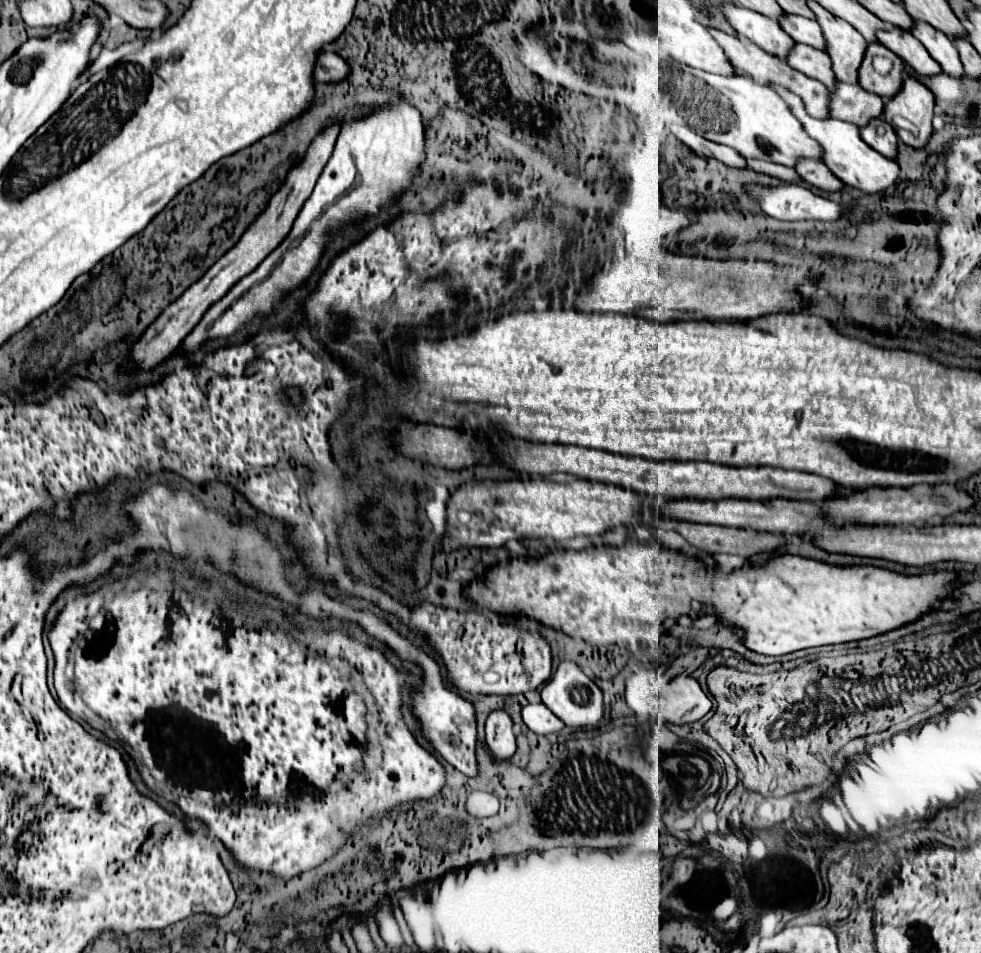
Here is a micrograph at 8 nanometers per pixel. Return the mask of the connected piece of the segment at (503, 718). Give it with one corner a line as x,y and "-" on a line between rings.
493,711
485,723
485,741
493,757
509,759
515,753
515,731
513,721
505,711

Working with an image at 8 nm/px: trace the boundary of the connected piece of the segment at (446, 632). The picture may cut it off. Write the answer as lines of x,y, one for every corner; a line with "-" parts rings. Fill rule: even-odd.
345,569
345,577
353,585
347,591
357,593
359,597
377,603
383,611
395,613
411,629
415,629
419,633
427,633
429,635
429,645
439,651
439,655
441,655
441,659
445,663
449,681
455,687
459,687
461,691
483,693
483,695
517,695
517,693
525,693
529,689
537,689
541,683
545,683
551,677
551,661
553,661
551,645
549,645
549,641
539,631
525,631
525,629
521,629
517,625
511,625
511,623
499,623
499,619
491,619
485,609
477,609
477,611
469,611
469,613
459,613
455,609
435,607
435,605
431,605
427,601
423,601
419,607
407,607
407,605
401,605
399,601
395,601
389,593
385,593
385,591
373,587
373,585
365,585
363,581
355,581
347,573
347,569
-
521,633
523,633
523,649
519,651
517,643
521,639

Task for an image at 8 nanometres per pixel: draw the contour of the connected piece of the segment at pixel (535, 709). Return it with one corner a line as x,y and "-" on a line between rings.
527,703
521,709
521,717
523,723
537,735
551,735
551,733
559,733
565,725
561,719
557,719
543,703

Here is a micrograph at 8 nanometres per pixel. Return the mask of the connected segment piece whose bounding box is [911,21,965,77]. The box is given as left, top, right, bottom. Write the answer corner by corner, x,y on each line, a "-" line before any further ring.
915,21
911,27
913,35
925,45
925,49
929,51
929,55
941,65
941,69
953,77
961,77
963,65
959,61
959,53
953,47
951,39
947,35
943,35
943,31
937,31
935,27
929,27
929,23
925,21

